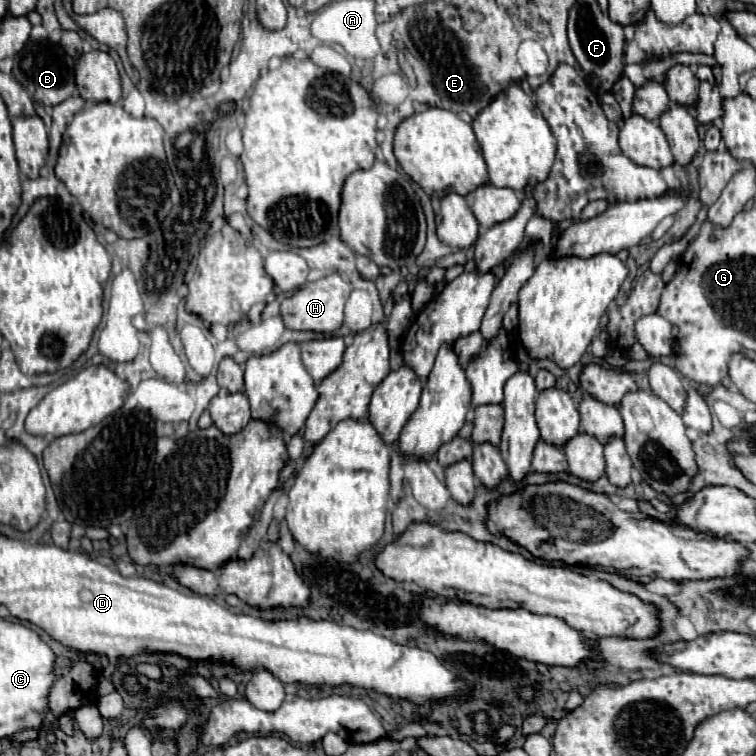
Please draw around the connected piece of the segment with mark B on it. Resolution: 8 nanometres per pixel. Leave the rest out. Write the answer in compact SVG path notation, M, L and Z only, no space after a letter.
M49 39L43 41L27 41L27 45L15 55L13 59L13 77L17 83L21 83L29 95L45 105L45 107L55 107L63 103L65 99L73 97L77 85L75 85L75 59L63 51L59 43L53 43Z

